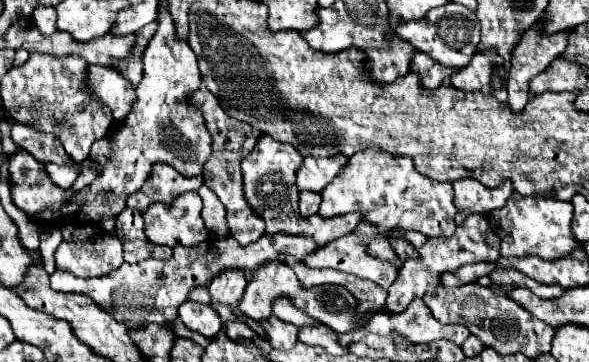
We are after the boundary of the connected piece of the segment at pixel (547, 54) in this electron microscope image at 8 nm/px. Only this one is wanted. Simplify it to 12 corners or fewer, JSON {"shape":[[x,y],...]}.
{"shape":[[540,22],[520,34],[508,74],[508,106],[520,114],[530,78],[558,58],[566,32],[538,36]]}

